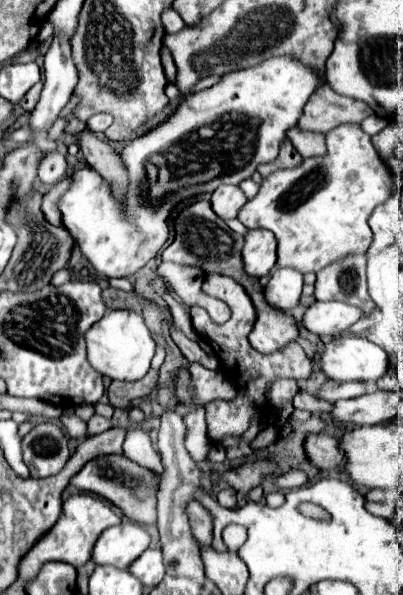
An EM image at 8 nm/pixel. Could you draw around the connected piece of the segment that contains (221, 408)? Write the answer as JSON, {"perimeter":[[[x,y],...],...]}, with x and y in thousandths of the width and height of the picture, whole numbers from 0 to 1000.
{"perimeter":[[[516,461],[501,487],[531,501],[556,504],[571,521],[576,521],[576,534],[541,548],[521,538],[516,524],[496,514],[476,514],[471,518],[471,531],[476,531],[476,545],[486,551],[486,558],[496,561],[496,568],[506,575],[516,575],[526,582],[526,592],[541,598],[546,605],[546,622],[551,629],[581,645],[586,652],[586,669],[581,672],[526,672],[511,682],[511,706],[516,706],[516,733],[526,736],[526,743],[546,743],[551,733],[600,733],[630,699],[640,696],[675,696],[675,682],[670,682],[670,649],[685,639],[700,635],[720,635],[720,639],[759,639],[774,629],[774,605],[759,598],[754,585],[739,575],[715,578],[710,585],[700,585],[695,592],[680,595],[645,595],[635,592],[620,578],[615,578],[615,561],[625,558],[630,545],[635,545],[635,518],[620,504],[620,497],[605,491],[605,481],[591,477],[581,467],[571,464],[546,464],[546,461]]]}

